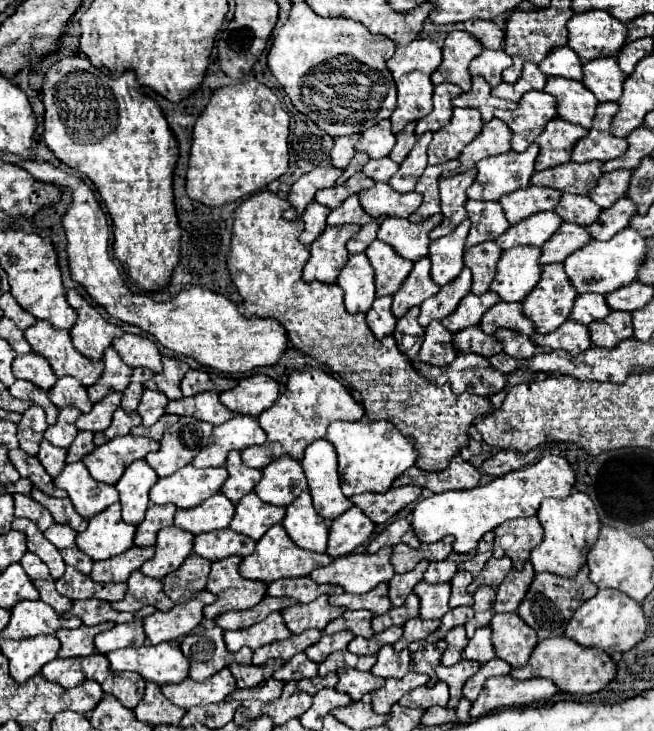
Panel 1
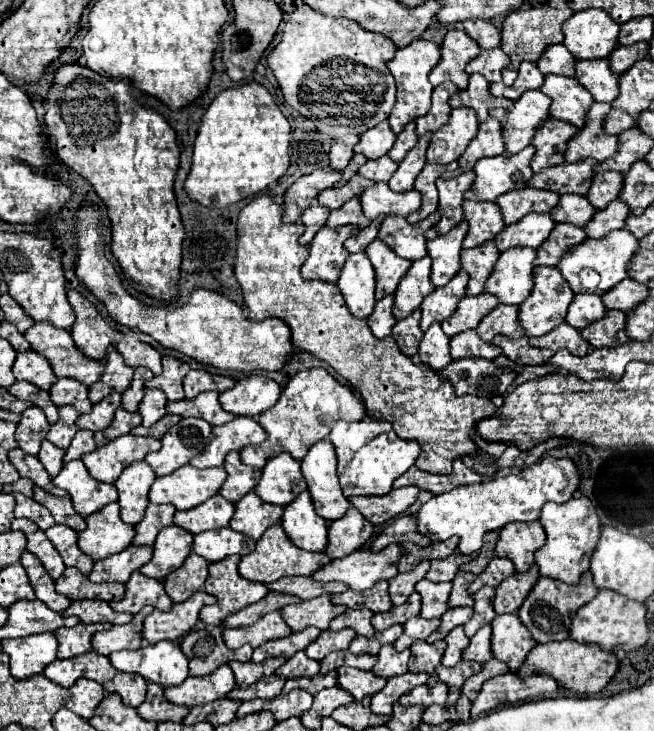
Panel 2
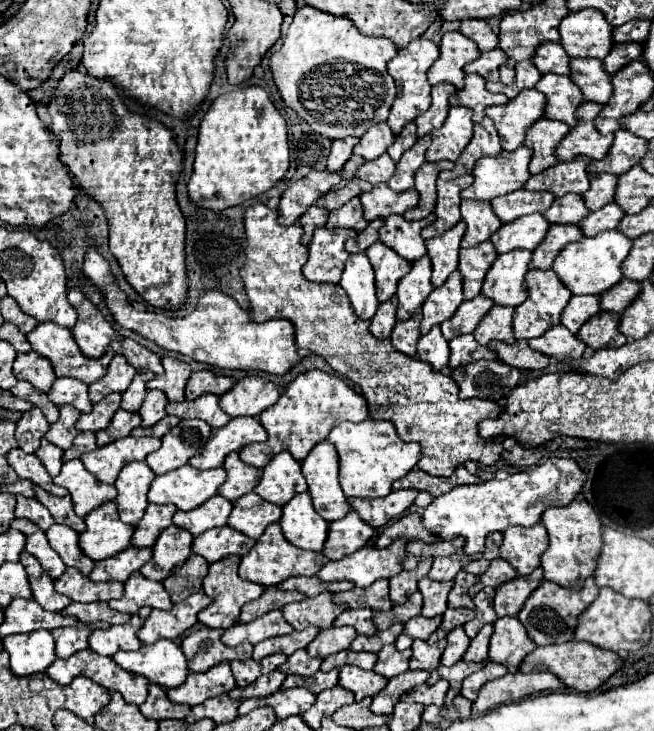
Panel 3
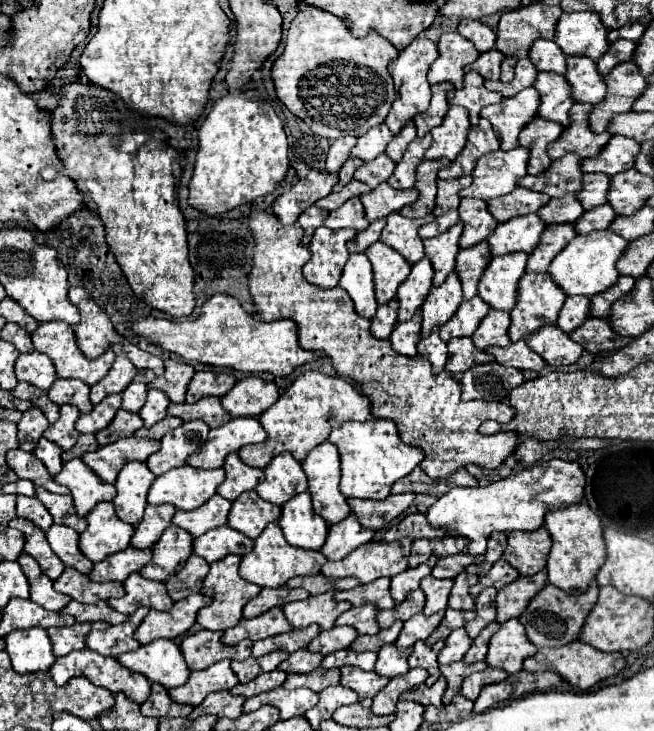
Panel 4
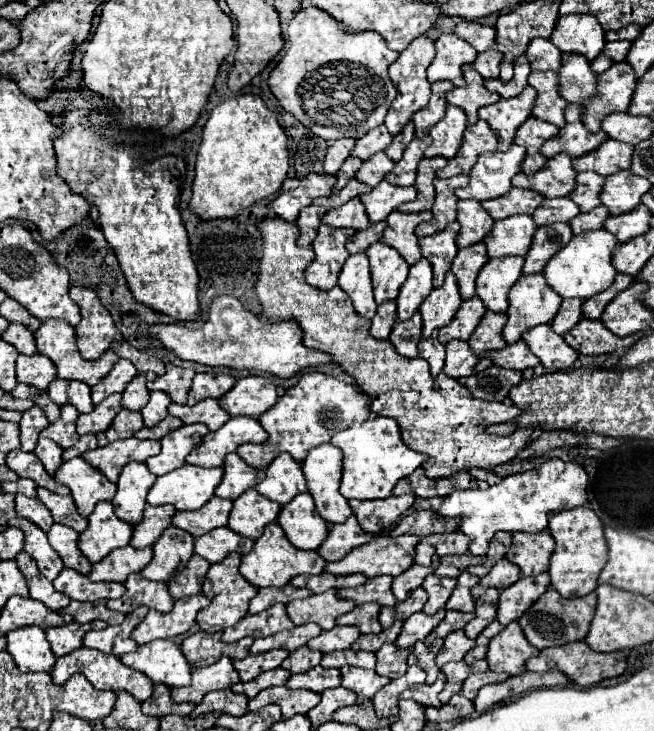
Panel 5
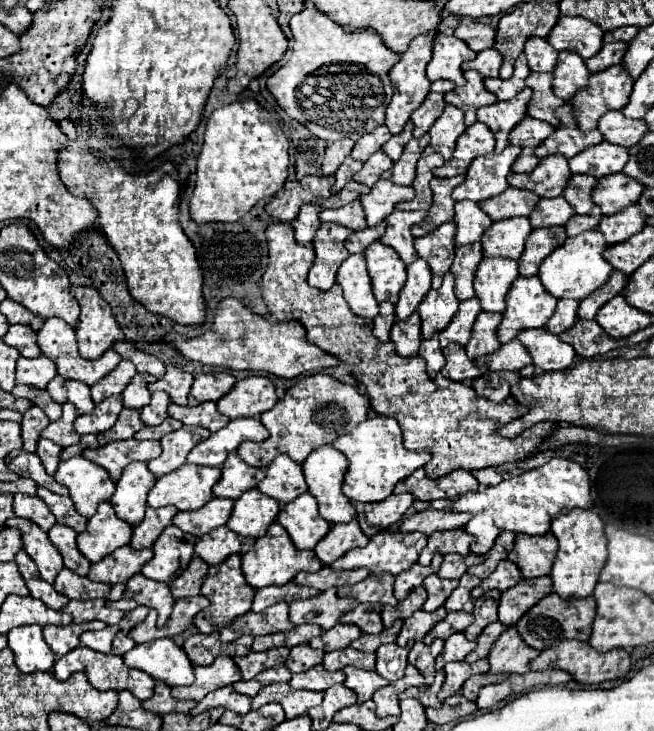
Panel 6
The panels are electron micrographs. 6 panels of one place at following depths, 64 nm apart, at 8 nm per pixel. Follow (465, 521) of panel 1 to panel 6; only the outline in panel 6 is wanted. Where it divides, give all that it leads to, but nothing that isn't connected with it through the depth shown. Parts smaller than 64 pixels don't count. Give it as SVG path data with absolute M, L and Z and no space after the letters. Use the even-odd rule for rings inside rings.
M552 458L542 468L524 472L516 478L502 480L498 486L488 486L478 492L468 492L454 500L450 508L454 512L468 512L474 518L466 524L466 532L476 536L476 542L470 546L472 554L486 554L496 536L504 530L514 534L544 536L550 532L552 518L570 512L574 508L592 508L590 496L590 478L588 472L570 460Z

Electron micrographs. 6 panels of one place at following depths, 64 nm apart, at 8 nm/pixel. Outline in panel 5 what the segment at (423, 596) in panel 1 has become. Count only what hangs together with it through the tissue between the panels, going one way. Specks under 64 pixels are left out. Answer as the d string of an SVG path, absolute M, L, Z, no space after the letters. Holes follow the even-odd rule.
M430 574L422 584L422 588L428 592L428 602L424 604L424 612L434 614L436 610L444 608L444 604L450 598L454 586L456 586L454 578L438 578L438 576Z

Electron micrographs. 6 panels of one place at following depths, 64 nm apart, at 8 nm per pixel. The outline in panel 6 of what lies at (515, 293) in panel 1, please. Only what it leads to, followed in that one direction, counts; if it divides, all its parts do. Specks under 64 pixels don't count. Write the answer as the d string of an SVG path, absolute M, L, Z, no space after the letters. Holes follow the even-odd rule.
M484 258L476 268L474 290L484 312L504 312L506 292L518 278L518 262L504 258Z

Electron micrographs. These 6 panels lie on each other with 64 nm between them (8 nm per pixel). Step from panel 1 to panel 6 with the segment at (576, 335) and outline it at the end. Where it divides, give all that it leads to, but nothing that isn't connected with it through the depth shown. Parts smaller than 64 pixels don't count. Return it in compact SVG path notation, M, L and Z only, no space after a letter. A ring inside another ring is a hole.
M544 328L518 332L516 338L532 356L532 364L546 372L566 370L574 362L574 348L564 344L556 334L544 332Z

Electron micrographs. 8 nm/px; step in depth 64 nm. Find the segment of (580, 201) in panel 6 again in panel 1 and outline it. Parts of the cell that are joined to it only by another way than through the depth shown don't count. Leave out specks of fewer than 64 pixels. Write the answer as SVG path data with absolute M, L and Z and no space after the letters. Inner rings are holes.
M614 170L600 176L598 184L588 194L600 208L610 208L616 200L626 196L630 184L630 170Z

